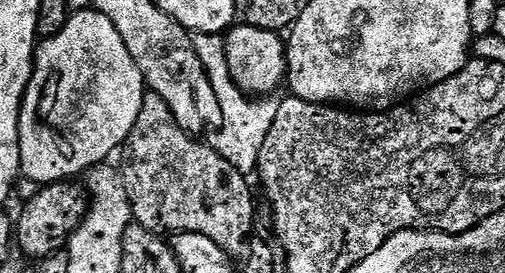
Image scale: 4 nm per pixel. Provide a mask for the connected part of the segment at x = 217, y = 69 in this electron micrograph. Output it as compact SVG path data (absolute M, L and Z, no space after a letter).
M192 33L192 46L202 59L202 67L210 79L210 87L214 87L214 99L218 99L220 108L220 123L218 131L210 137L212 150L230 167L234 167L239 173L252 175L257 172L260 163L262 143L266 143L266 135L270 135L270 127L274 127L274 119L278 116L280 101L275 96L253 97L243 93L234 83L230 75L230 67L226 63L226 51L224 50L224 37L219 33Z

